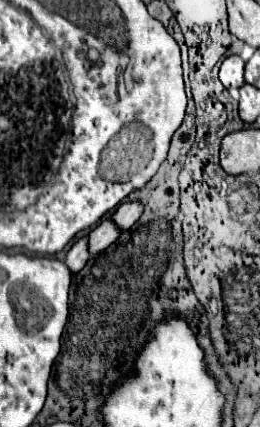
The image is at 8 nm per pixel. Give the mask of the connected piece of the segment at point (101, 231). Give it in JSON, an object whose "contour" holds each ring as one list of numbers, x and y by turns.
{"contour":[[106,218,90,232,90,254,98,254,104,248,108,248,118,236,122,234,120,228,116,228,116,222,112,218]]}

